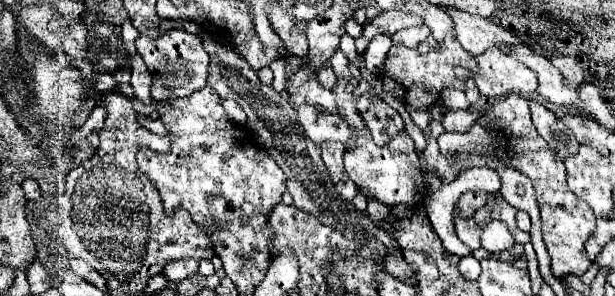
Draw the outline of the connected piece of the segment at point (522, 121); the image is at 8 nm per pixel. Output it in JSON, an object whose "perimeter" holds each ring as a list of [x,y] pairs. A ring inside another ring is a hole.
{"perimeter":[[[507,95],[503,101],[491,105],[491,109],[475,121],[475,125],[467,133],[443,133],[439,139],[439,151],[445,157],[459,157],[459,155],[491,155],[497,157],[505,167],[517,169],[527,175],[535,187],[537,205],[541,211],[543,223],[543,239],[547,243],[547,251],[551,255],[551,269],[557,277],[565,273],[573,273],[581,277],[589,267],[591,261],[585,253],[585,241],[595,231],[595,215],[593,209],[577,199],[567,187],[567,171],[561,159],[549,149],[545,139],[537,133],[531,121],[529,103],[521,95]],[[479,141],[491,141],[489,153],[477,147]]]}

